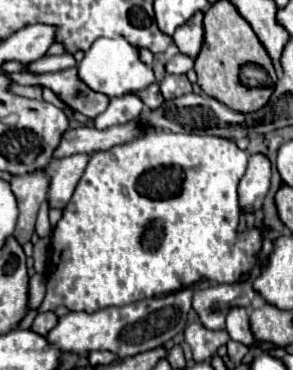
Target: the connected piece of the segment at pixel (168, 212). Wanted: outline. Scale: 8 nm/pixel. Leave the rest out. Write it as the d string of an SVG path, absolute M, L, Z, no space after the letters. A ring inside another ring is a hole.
M153 130L105 152L95 152L63 210L63 218L53 230L53 266L47 274L47 296L41 308L29 311L19 327L30 329L35 315L57 306L97 312L107 306L123 306L141 298L171 294L199 280L231 284L241 274L249 272L257 262L263 238L261 228L237 234L237 184L247 170L247 160L249 154L239 150L231 140L213 138L209 134L173 134L163 130ZM157 166L179 166L183 170L185 180L177 196L151 200L137 194L137 178Z

